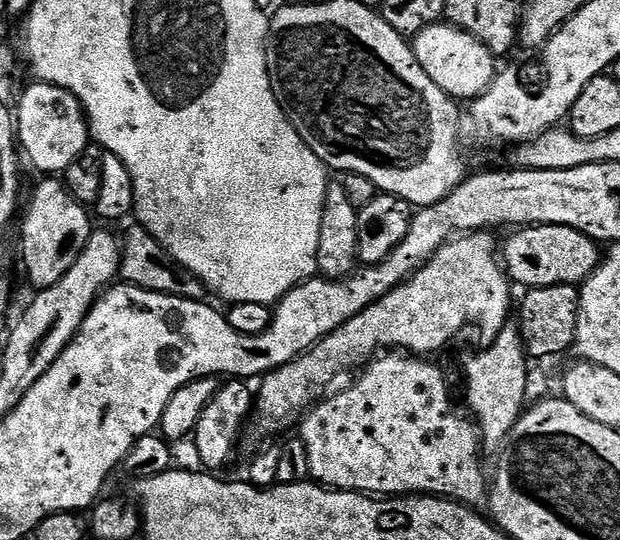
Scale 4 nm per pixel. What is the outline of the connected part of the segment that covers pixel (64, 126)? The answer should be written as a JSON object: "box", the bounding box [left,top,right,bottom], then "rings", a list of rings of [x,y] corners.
{"box":[17,82,89,173],"rings":[[[32,82],[32,87],[23,91],[19,99],[19,115],[17,111],[17,143],[22,154],[36,167],[39,173],[62,173],[69,169],[69,164],[89,146],[89,128],[87,116],[83,113],[83,106],[77,101],[73,93],[61,89],[52,83]]]}

